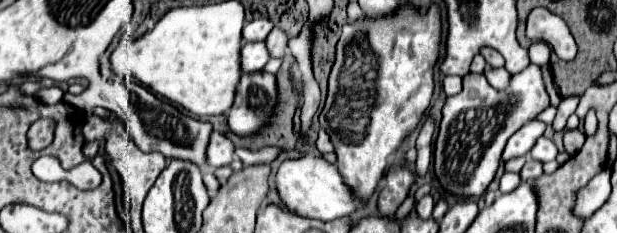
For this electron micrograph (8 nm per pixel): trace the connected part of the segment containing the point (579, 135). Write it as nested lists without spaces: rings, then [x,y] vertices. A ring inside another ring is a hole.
[[[579,129],[565,131],[565,133],[563,133],[563,143],[565,143],[565,151],[567,151],[569,155],[575,155],[575,153],[583,147],[585,135],[583,135],[583,131],[579,131]]]

